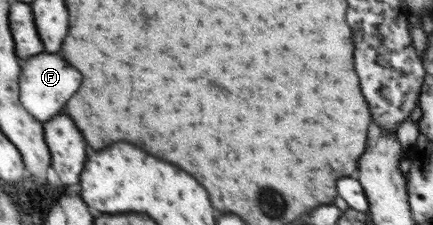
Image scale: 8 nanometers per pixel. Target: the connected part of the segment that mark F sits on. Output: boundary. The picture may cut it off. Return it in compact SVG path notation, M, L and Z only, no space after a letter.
M53 53L37 55L37 59L23 60L22 64L24 66L24 73L21 76L22 102L43 123L63 113L63 109L69 105L71 97L81 89L83 79L85 79L77 67L71 67L67 59L63 59L61 55L53 55Z

